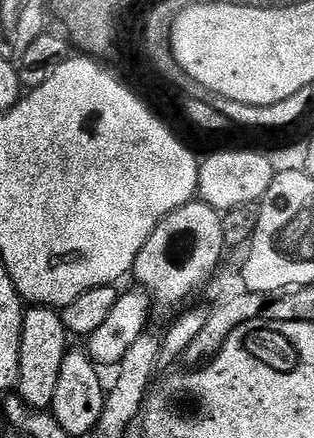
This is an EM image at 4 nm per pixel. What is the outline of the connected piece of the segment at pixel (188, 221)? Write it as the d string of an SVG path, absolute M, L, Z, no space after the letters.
M191 201L173 211L150 234L136 257L132 275L138 278L137 286L146 291L157 306L159 303L162 307L174 307L213 277L225 247L220 212L207 203Z

